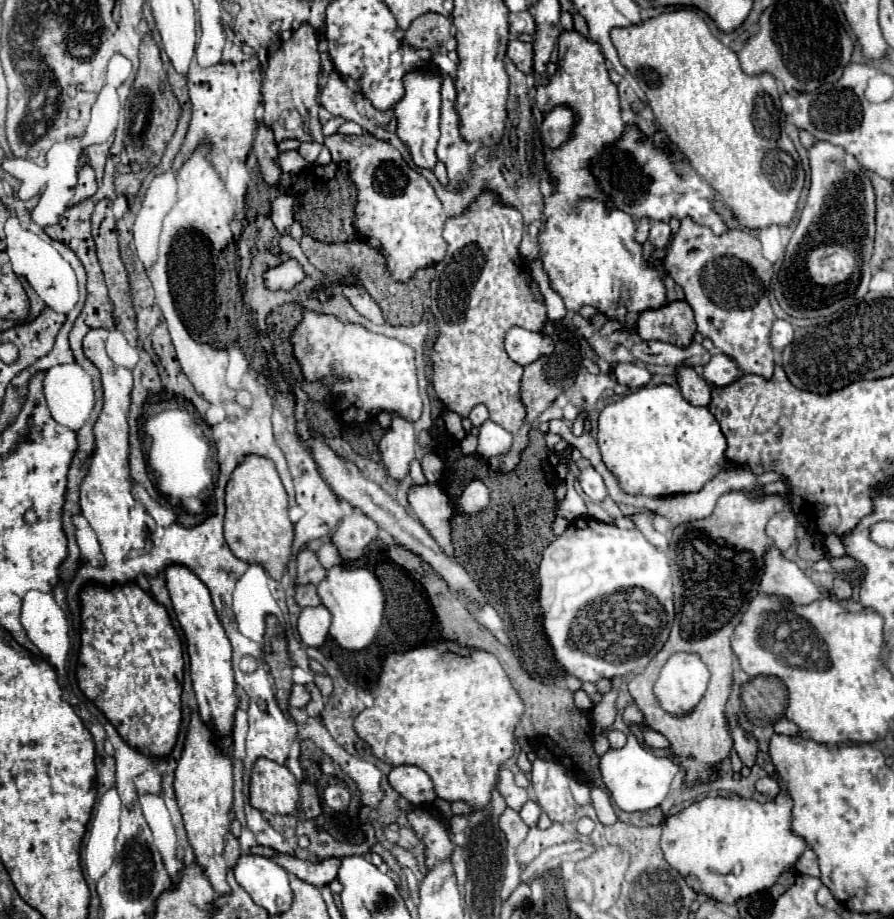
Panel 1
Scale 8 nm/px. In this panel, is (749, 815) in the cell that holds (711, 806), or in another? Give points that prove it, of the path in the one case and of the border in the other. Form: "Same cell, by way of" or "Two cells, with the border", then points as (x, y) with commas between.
Same cell, by way of (715, 817)

